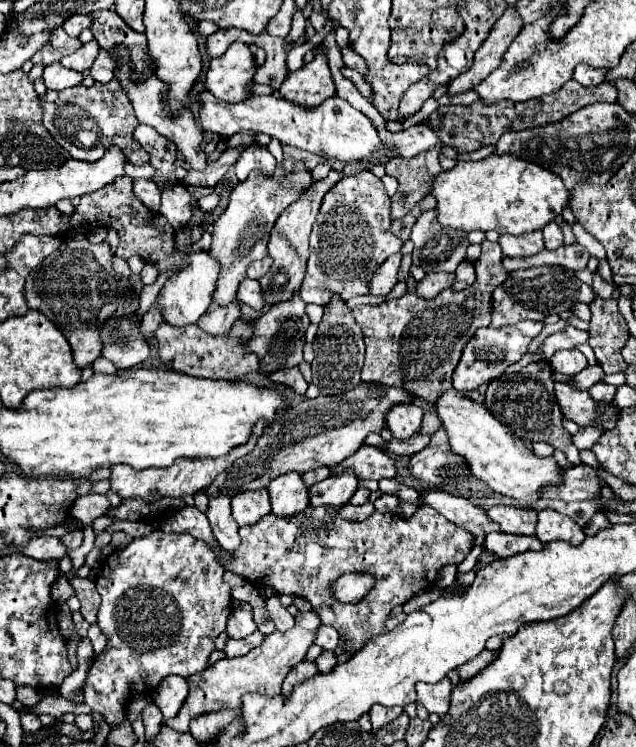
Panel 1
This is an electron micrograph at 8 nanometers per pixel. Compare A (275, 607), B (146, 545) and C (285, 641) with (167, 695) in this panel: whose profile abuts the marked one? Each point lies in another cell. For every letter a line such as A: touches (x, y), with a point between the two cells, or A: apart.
A: apart
B: touches (165, 677)
C: touches (183, 701)

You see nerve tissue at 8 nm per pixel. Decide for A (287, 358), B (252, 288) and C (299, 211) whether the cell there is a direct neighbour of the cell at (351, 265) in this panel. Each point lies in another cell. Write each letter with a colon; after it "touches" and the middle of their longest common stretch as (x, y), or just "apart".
A: touches (301, 298)
B: apart
C: touches (315, 220)

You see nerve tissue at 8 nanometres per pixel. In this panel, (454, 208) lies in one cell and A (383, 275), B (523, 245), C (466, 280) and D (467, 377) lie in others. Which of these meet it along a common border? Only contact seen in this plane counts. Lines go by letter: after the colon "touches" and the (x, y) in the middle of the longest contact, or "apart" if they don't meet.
A: apart
B: touches (520, 234)
C: apart
D: apart

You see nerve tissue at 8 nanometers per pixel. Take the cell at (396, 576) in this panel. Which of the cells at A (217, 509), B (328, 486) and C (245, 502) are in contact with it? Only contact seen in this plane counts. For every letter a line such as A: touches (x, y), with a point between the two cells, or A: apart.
A: touches (239, 538)
B: touches (324, 505)
C: touches (255, 522)

